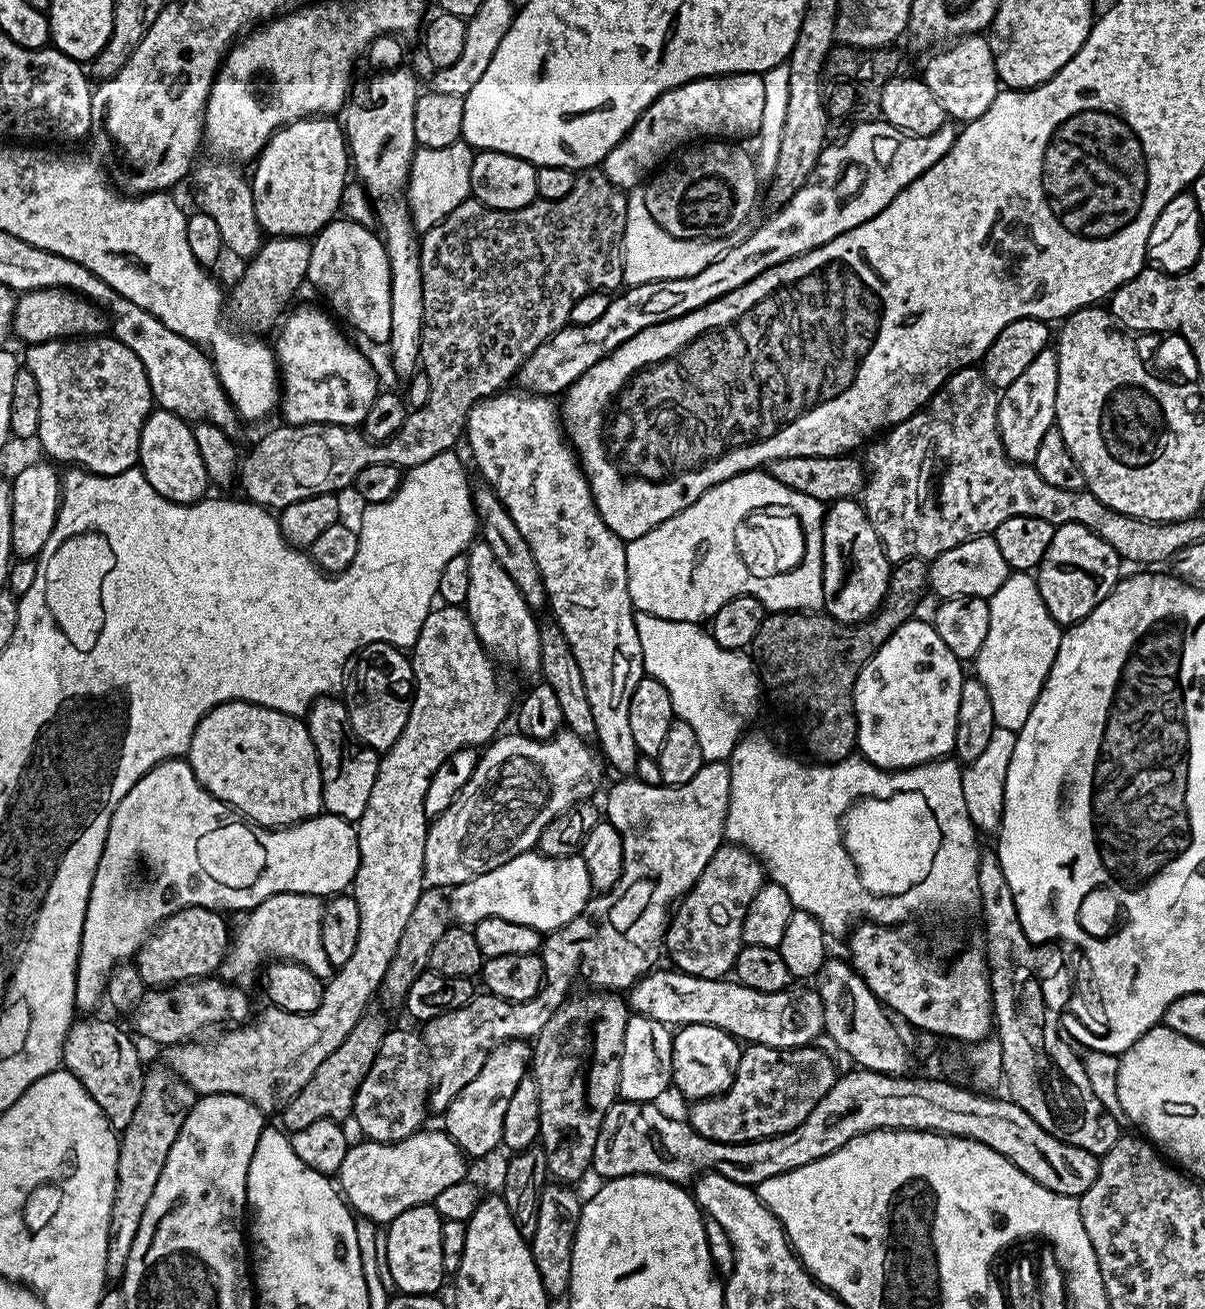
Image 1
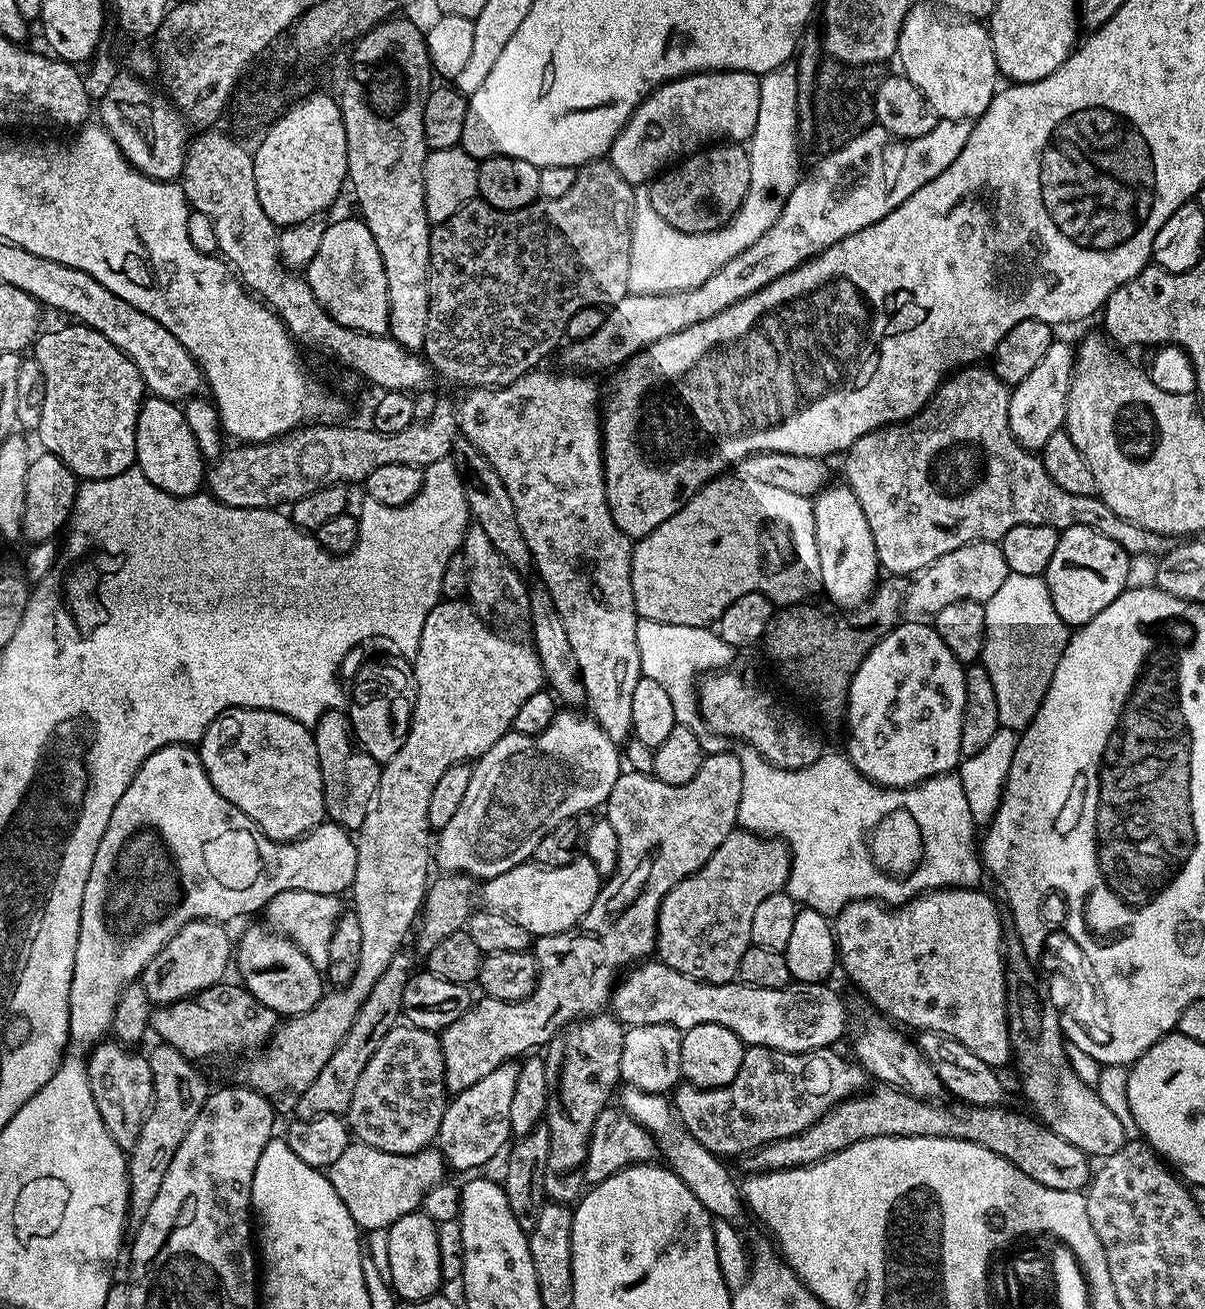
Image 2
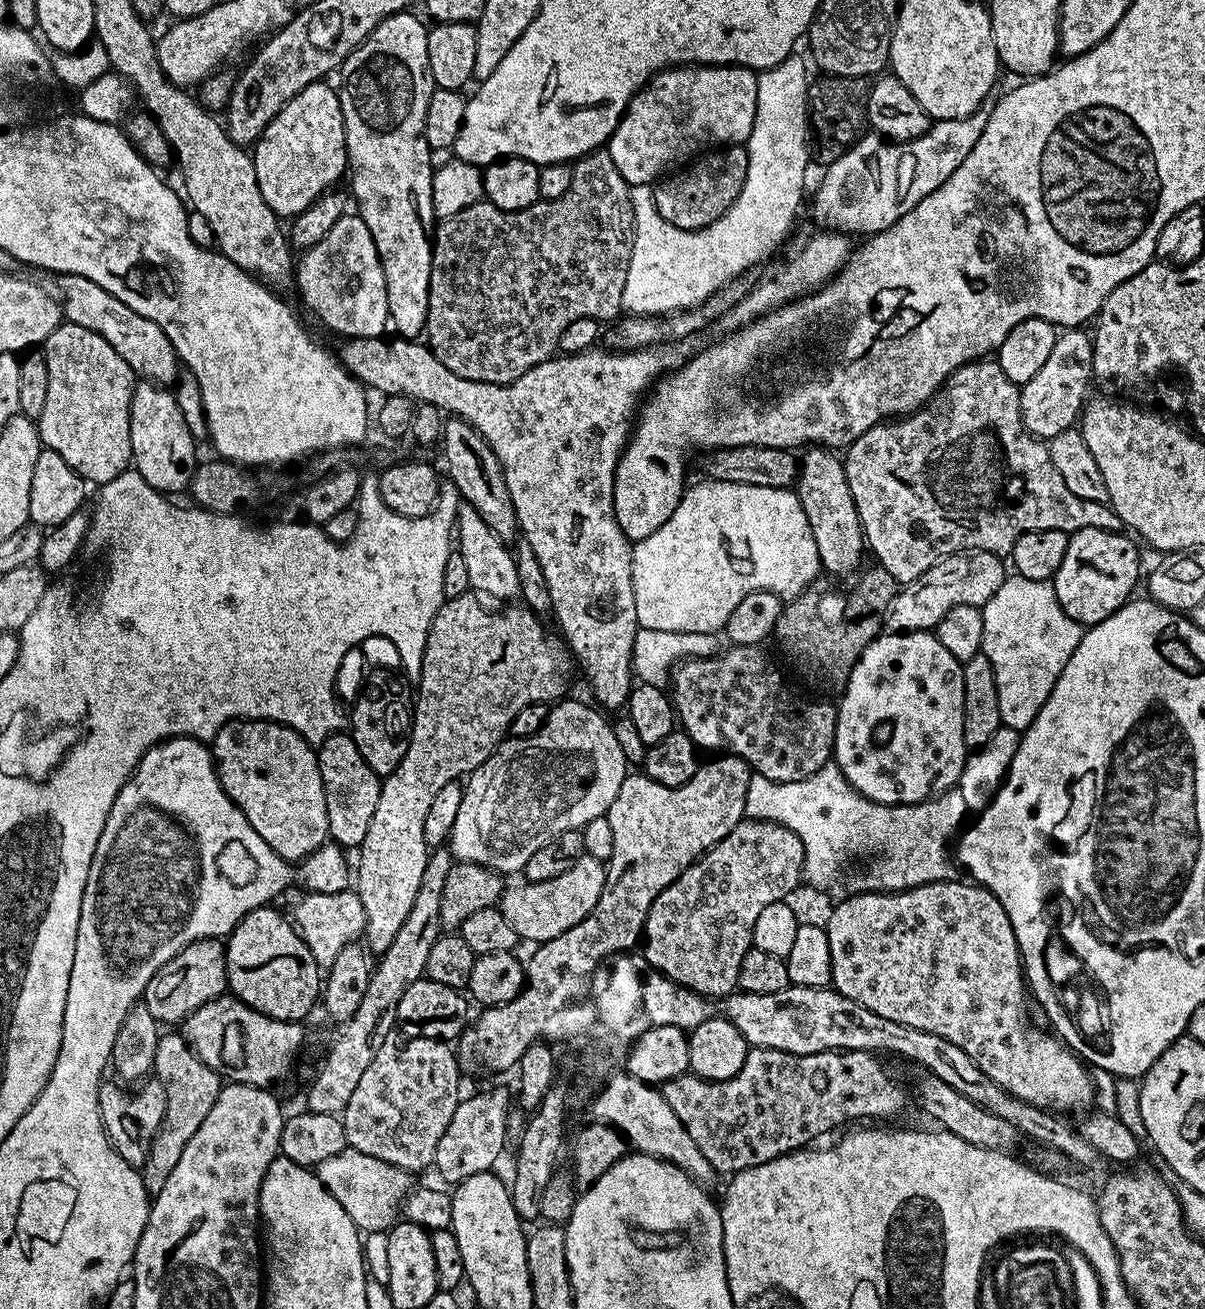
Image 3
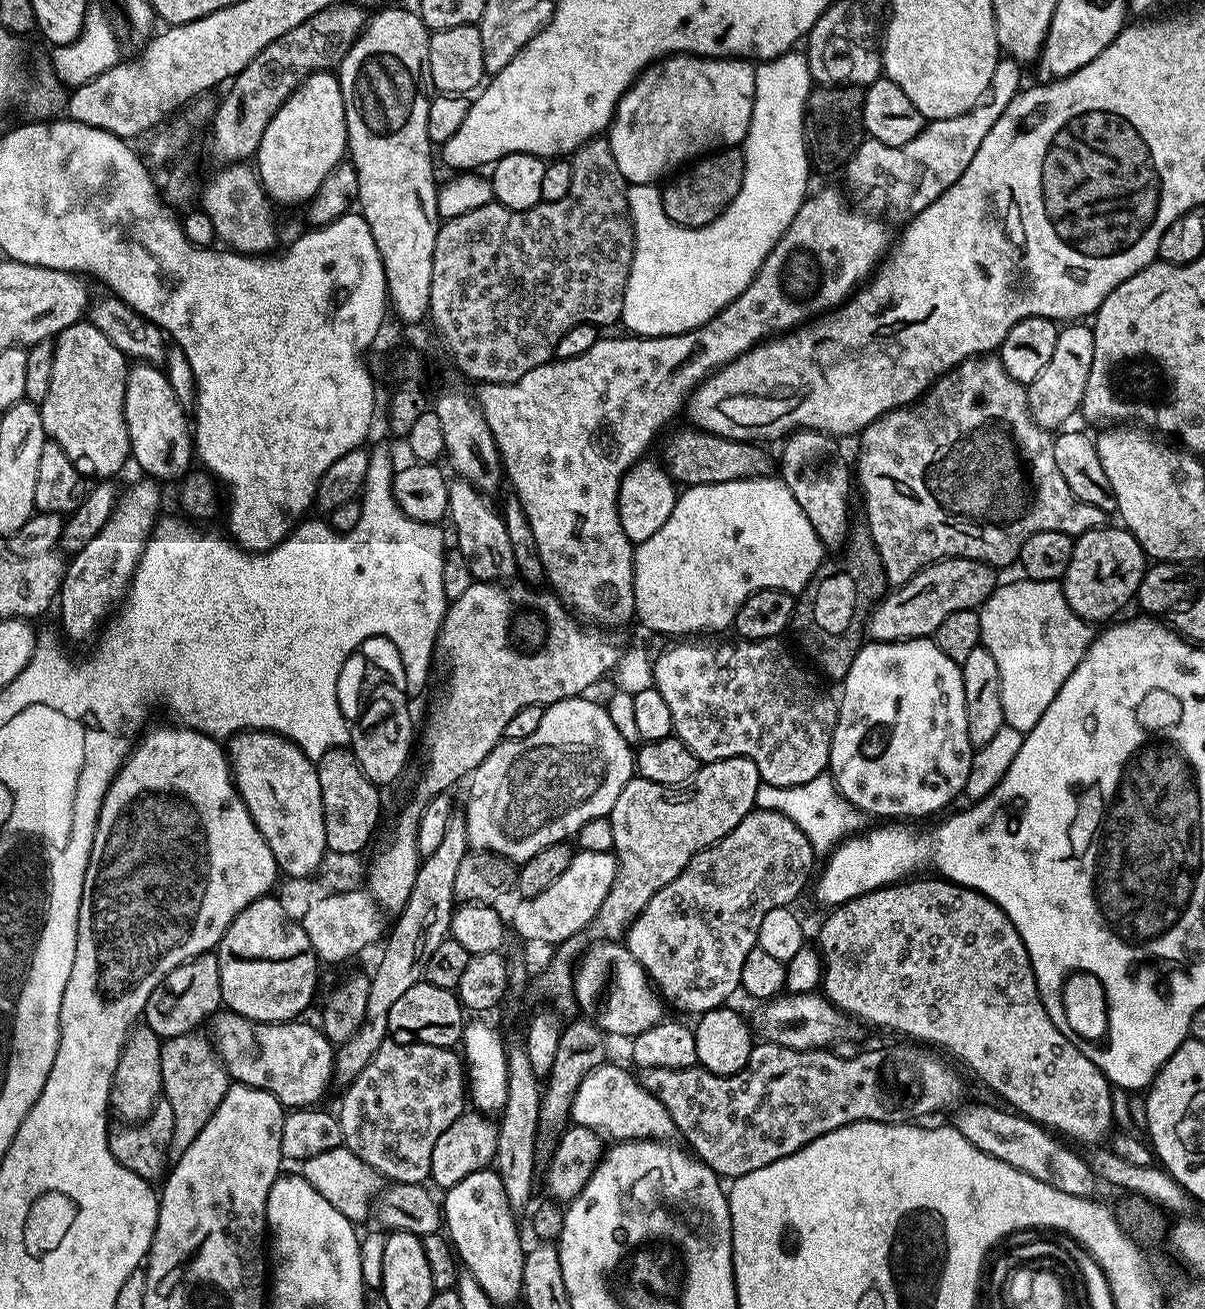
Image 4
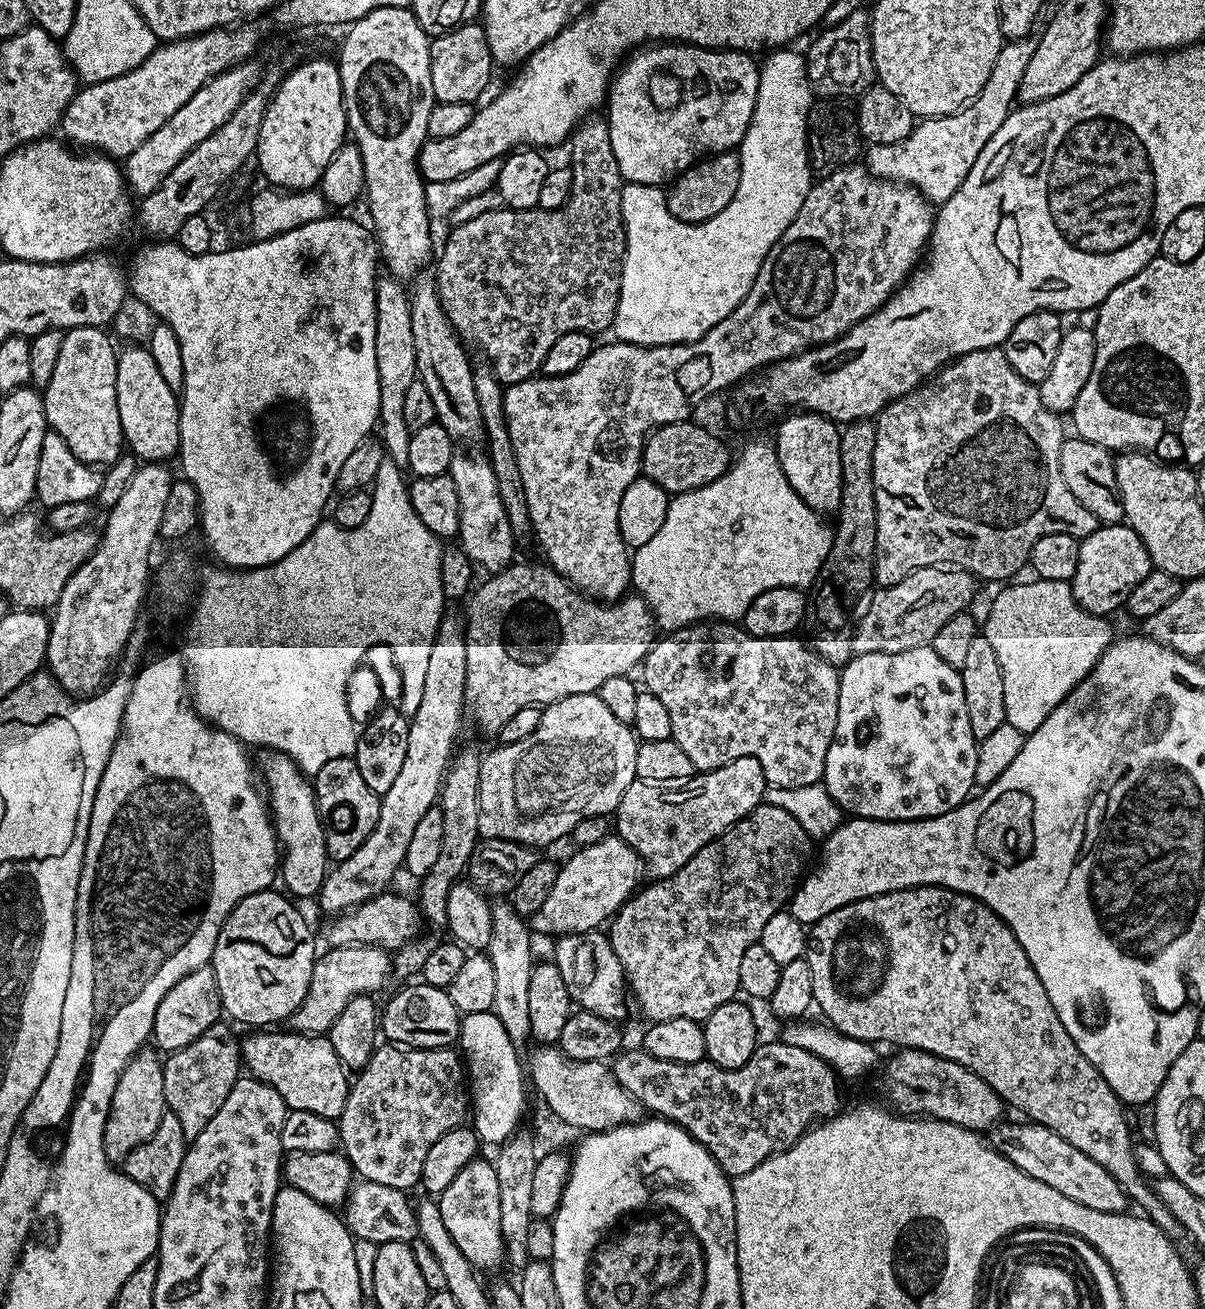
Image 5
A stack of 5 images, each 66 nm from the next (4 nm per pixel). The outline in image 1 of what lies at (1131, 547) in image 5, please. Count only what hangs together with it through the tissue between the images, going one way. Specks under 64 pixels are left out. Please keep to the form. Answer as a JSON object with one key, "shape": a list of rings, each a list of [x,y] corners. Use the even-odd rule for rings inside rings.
{"shape":[[[1081,524],[1059,525],[1050,540],[1050,547],[1042,558],[1040,567],[1035,569],[1036,585],[1046,602],[1046,610],[1062,626],[1071,626],[1086,618],[1114,590],[1122,578],[1120,555],[1100,536],[1095,536]]]}

